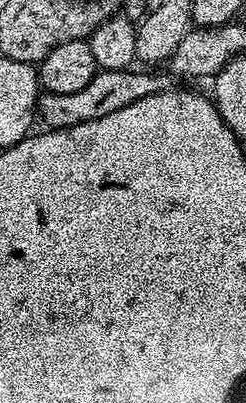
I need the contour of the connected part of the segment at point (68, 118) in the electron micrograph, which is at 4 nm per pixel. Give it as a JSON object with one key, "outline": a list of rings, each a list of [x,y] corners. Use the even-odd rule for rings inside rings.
{"outline":[[[138,69],[134,71],[99,71],[94,74],[92,81],[79,89],[77,93],[48,93],[42,91],[40,95],[40,115],[46,118],[45,126],[50,129],[64,129],[72,125],[84,125],[84,121],[96,121],[96,117],[106,117],[108,113],[116,113],[124,105],[138,101],[140,97],[148,97],[157,91],[165,91],[171,86],[169,74],[153,75],[153,70]]]}

